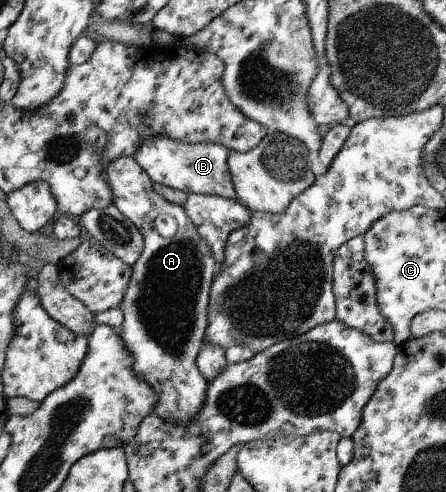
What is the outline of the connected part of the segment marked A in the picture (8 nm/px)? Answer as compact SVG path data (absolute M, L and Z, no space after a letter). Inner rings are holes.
M117 158L109 164L103 164L103 174L107 174L107 184L115 194L119 210L138 227L145 236L145 248L139 260L135 262L129 288L119 306L124 314L123 324L119 328L120 336L131 350L135 376L141 376L151 390L157 394L157 404L152 414L161 416L165 422L171 422L179 428L189 428L198 422L199 412L205 406L209 385L199 372L197 358L205 344L207 334L207 308L210 306L210 291L218 271L218 262L210 244L197 231L194 222L187 216L183 205L171 204L154 189L153 179L139 166L135 158Z

